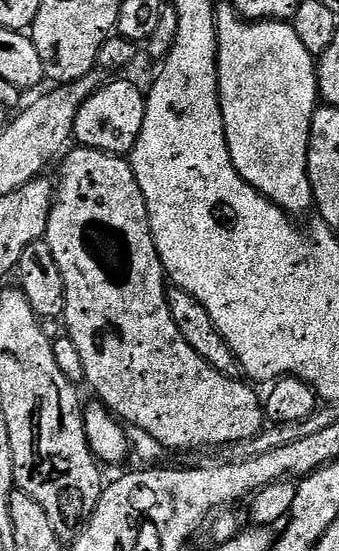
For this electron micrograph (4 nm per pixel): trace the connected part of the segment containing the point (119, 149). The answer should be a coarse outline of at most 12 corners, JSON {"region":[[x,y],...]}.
{"region":[[107,83],[80,106],[74,138],[128,156],[138,144],[146,94]]}

